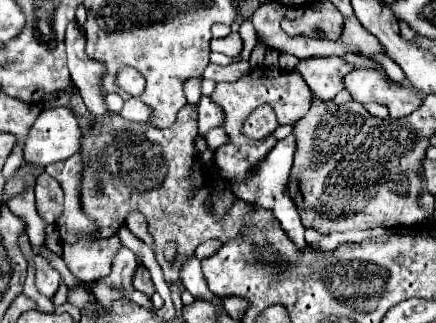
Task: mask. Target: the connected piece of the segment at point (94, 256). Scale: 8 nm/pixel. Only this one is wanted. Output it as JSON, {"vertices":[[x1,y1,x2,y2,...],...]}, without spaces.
{"vertices":[[70,156,70,160,62,160,58,164,50,164,44,168,52,178,58,180,58,184,64,190,64,214,56,220,56,226,60,230,62,236,62,249,64,262,70,268,70,272,84,280,84,282,96,282,102,280,110,274,112,268,112,258,114,252,122,246,118,236,112,238,100,238,98,236,98,224,94,224,94,220,90,220,84,212,82,212,82,202,80,202,80,182,82,182,82,156]]}

